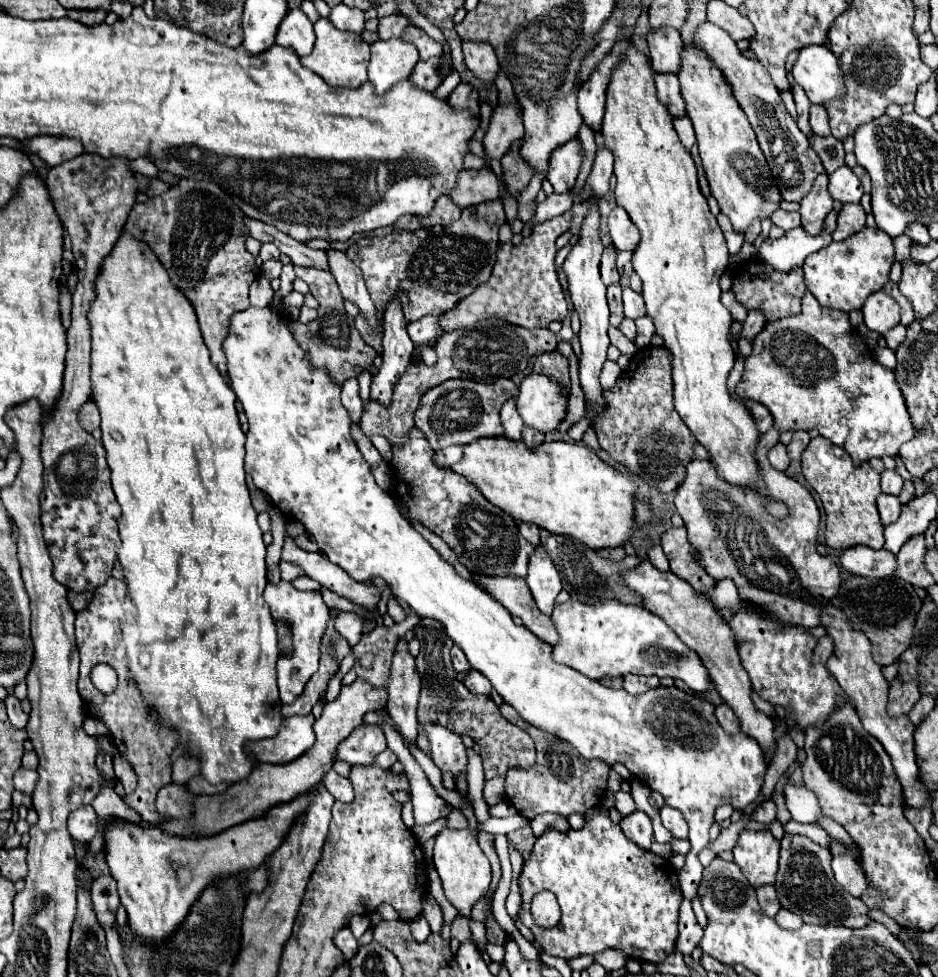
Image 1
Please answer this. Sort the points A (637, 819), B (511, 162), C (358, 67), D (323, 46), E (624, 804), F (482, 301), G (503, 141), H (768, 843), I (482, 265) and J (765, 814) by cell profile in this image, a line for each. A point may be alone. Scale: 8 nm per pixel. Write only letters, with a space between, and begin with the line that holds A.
A
B
C D
E
F
G
H
I
J

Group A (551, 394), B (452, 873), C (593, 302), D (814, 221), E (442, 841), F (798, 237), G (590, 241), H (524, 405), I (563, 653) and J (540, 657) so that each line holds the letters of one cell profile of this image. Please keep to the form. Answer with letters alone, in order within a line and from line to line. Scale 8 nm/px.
A H
B E
C G
D
F
I
J

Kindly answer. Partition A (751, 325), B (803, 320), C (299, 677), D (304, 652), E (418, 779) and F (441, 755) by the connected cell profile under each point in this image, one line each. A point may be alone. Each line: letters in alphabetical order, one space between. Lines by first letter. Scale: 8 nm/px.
A
B
C D
E
F

